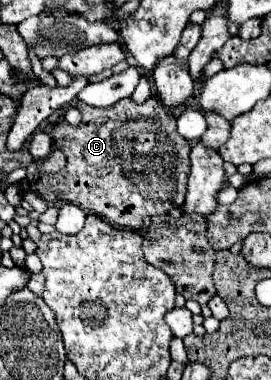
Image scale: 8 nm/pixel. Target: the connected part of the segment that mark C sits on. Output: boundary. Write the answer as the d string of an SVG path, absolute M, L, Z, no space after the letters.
M155 97L137 105L121 99L111 107L75 105L83 119L79 125L59 121L51 131L53 145L67 157L65 169L41 175L37 191L45 201L59 199L81 205L87 213L97 213L113 227L141 229L145 217L167 215L185 201L185 181L189 173L191 145L177 133L175 115L165 113Z

